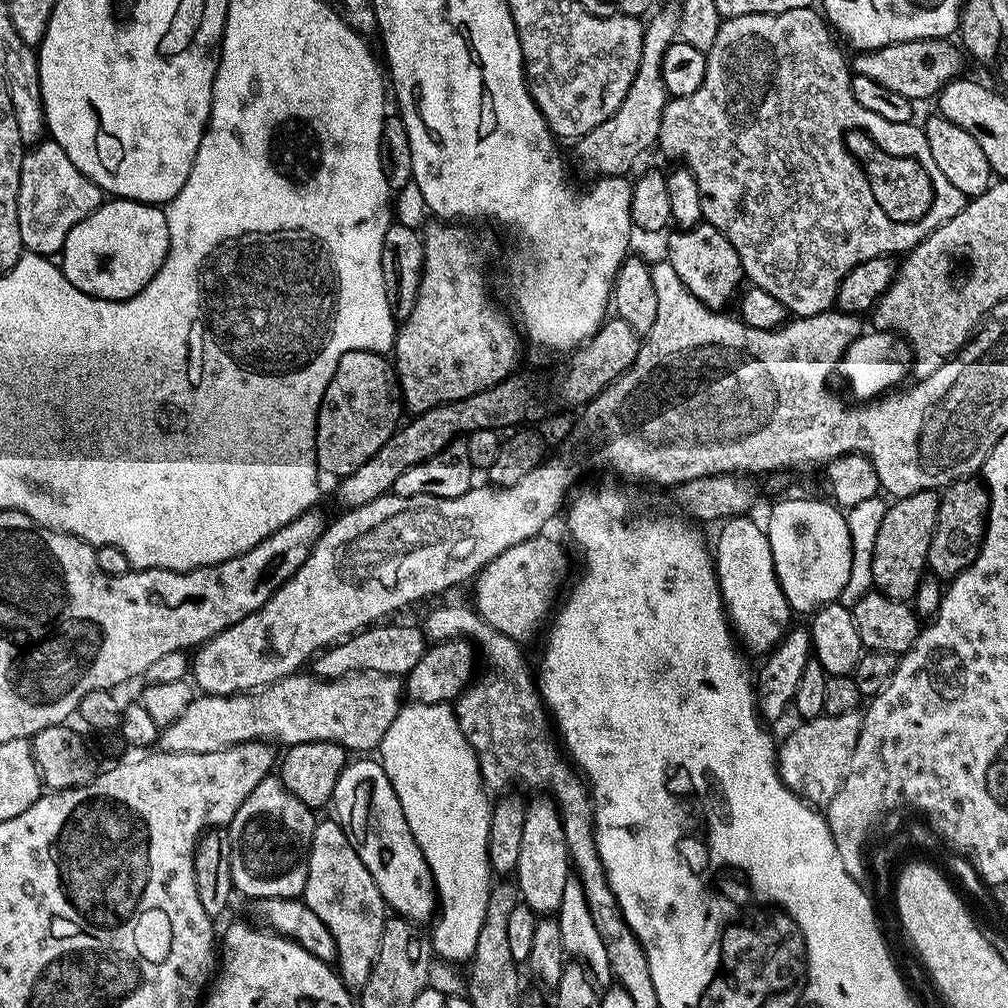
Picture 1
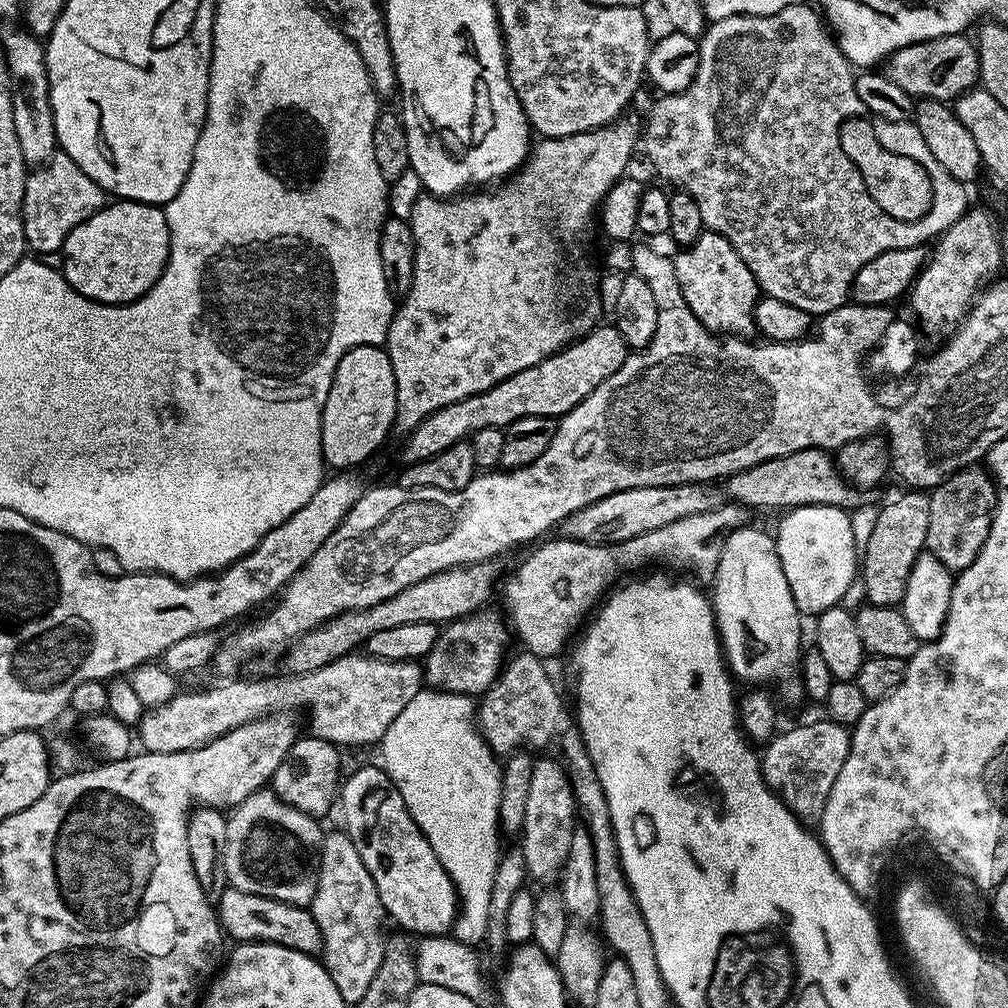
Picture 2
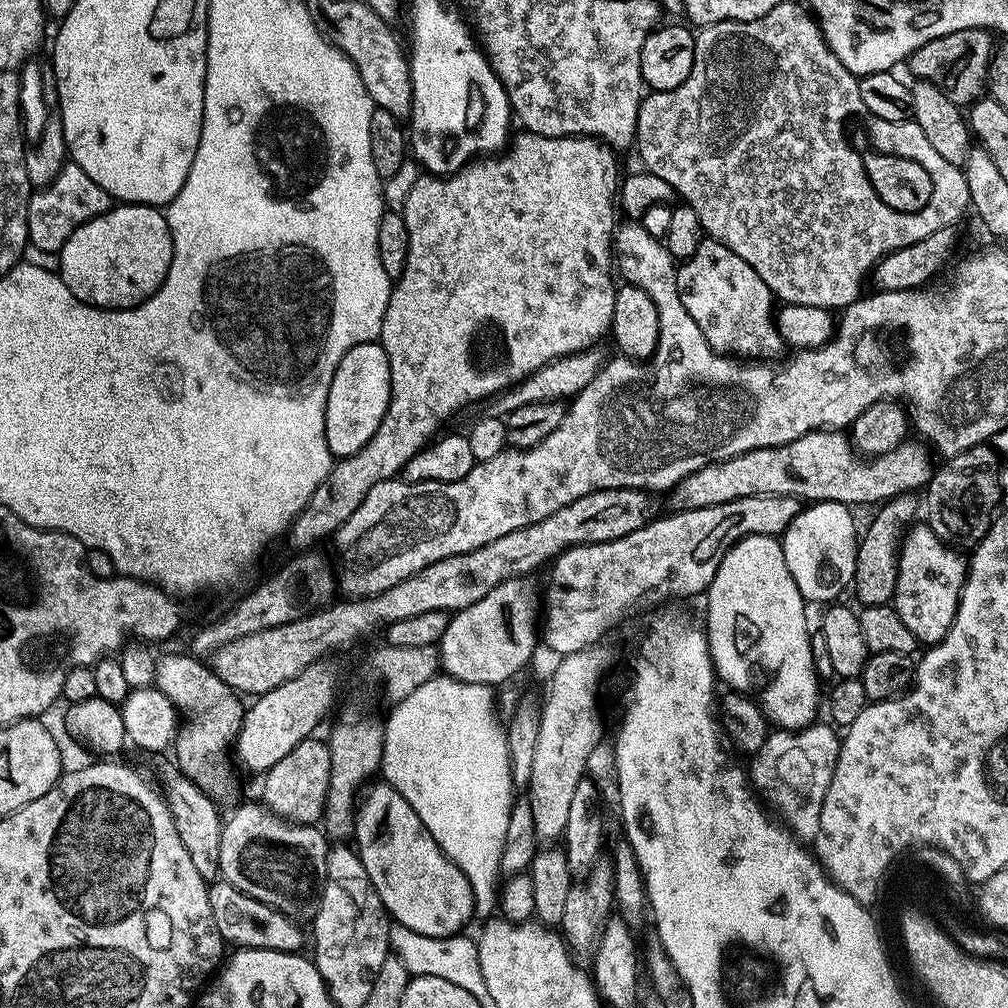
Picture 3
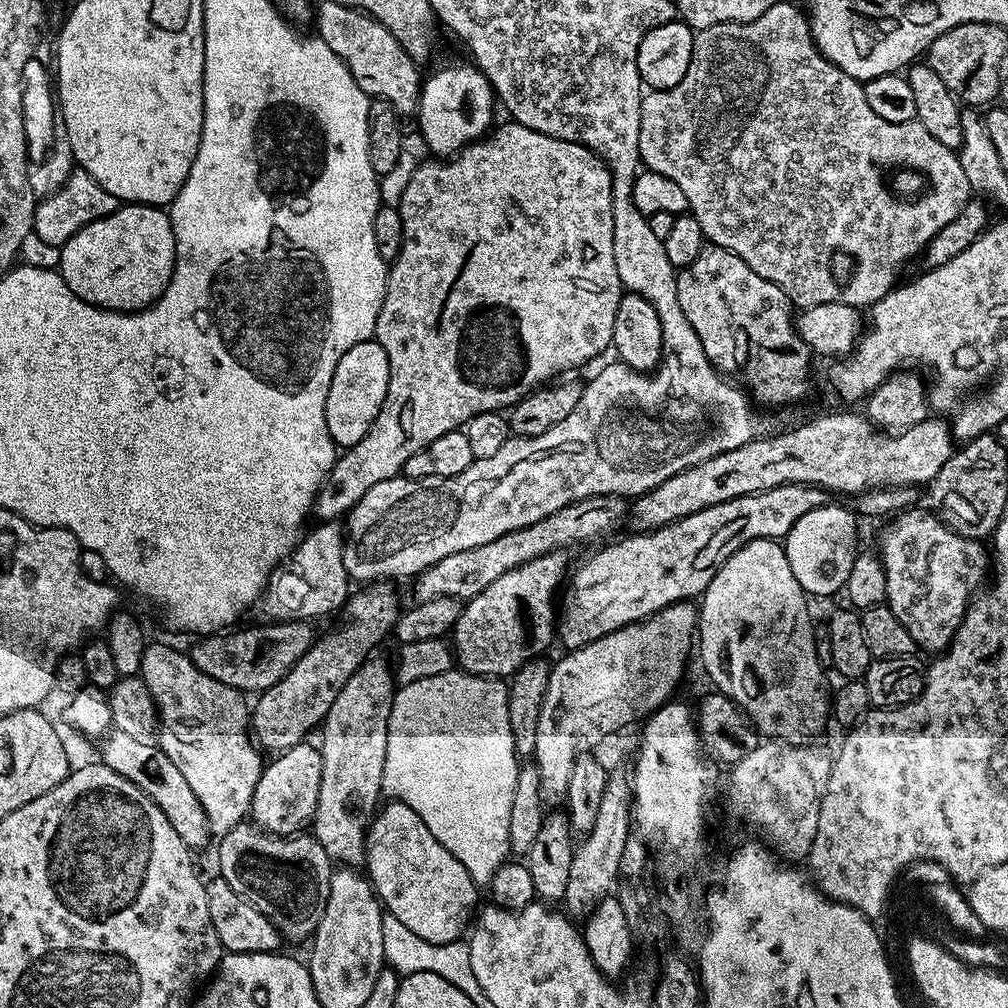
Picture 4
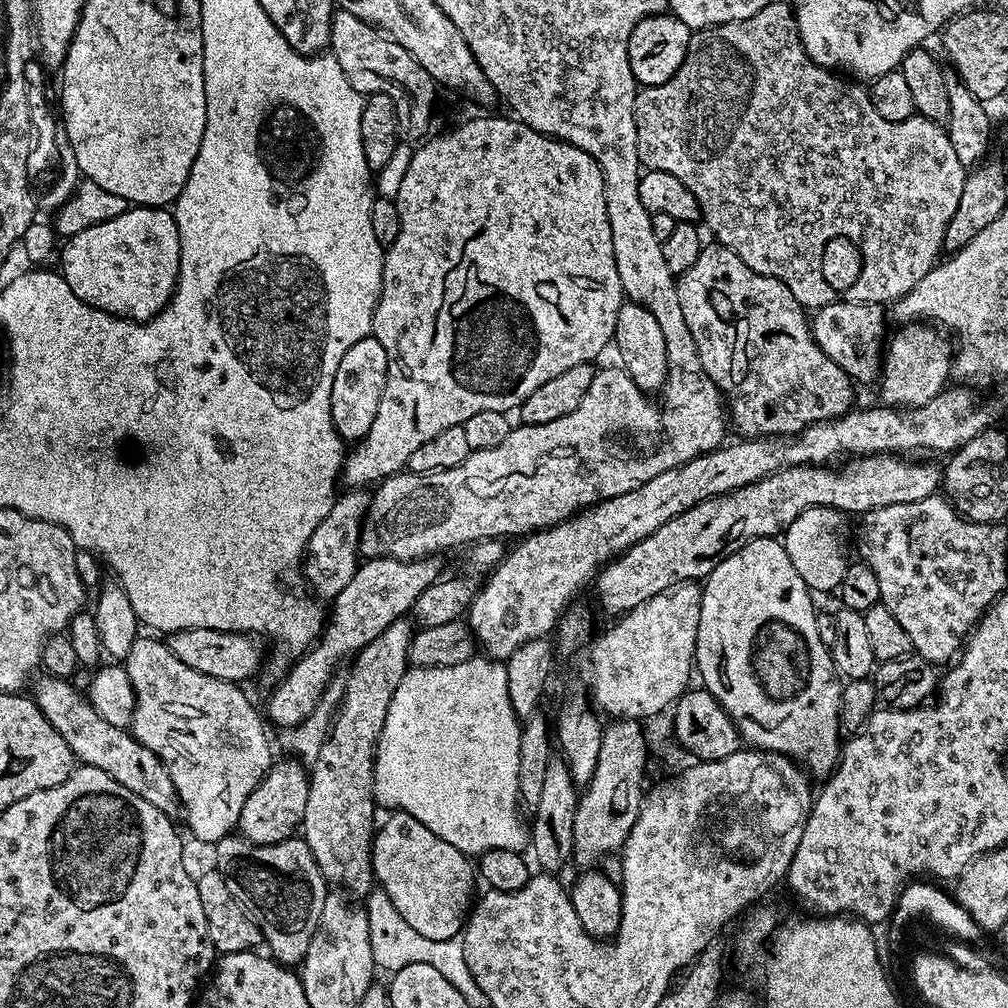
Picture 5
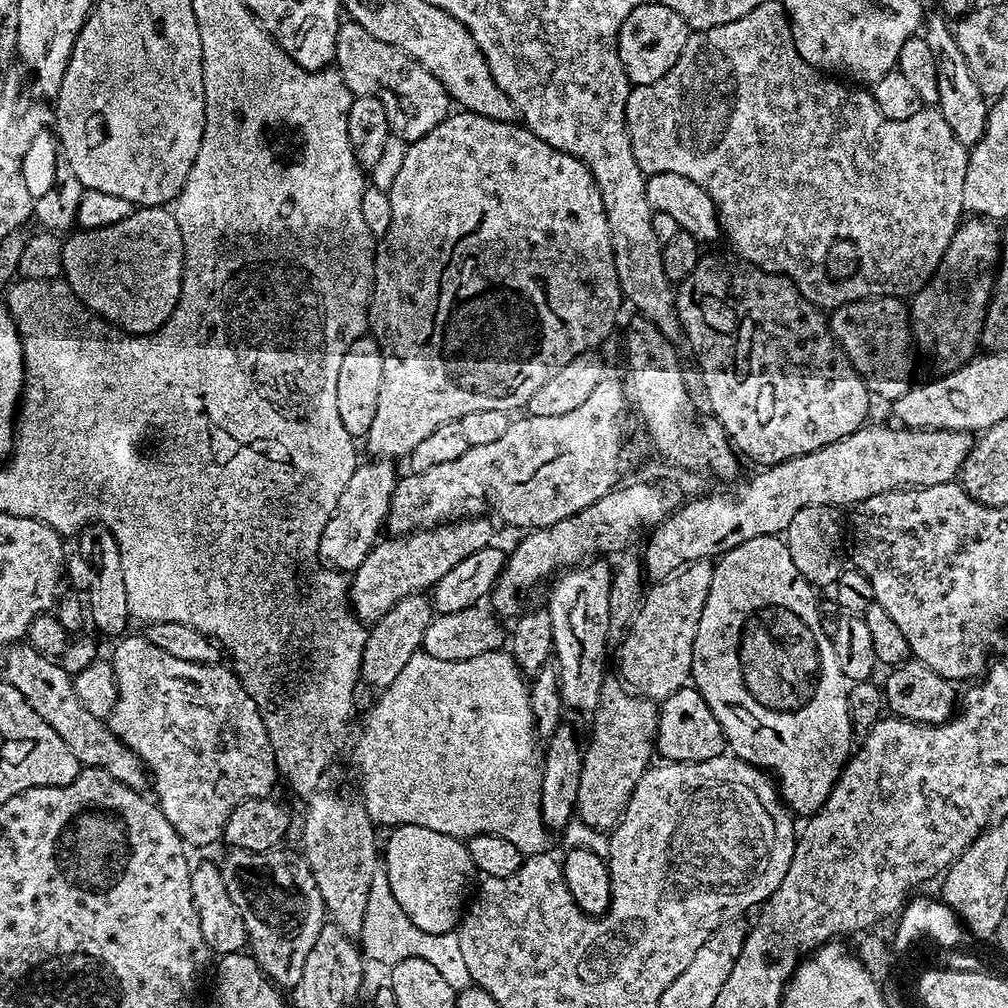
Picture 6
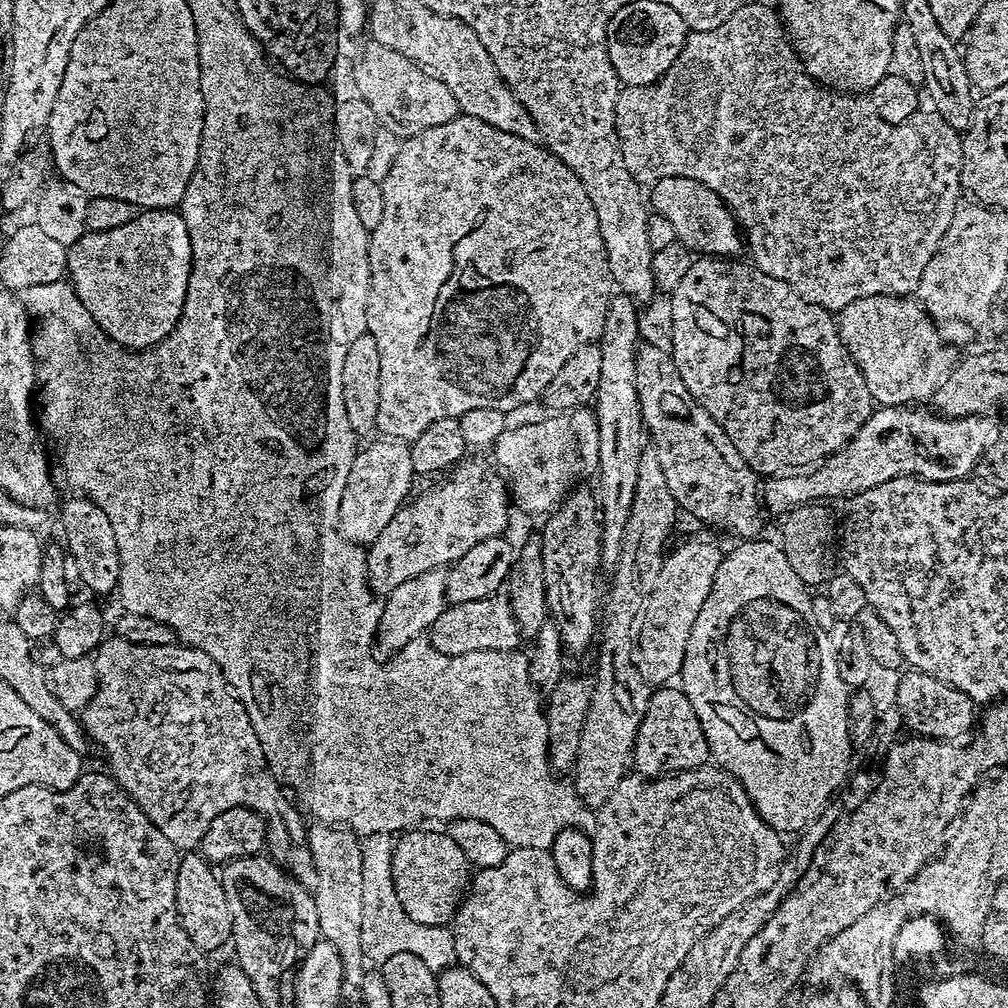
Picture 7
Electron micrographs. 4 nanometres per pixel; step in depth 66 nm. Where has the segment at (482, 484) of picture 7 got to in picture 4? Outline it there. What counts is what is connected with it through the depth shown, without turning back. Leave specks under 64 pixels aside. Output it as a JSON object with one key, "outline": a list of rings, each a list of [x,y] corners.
{"outline":[[[372,582],[361,587],[364,588],[361,592],[353,591],[346,605],[348,621],[326,633],[321,640],[320,637],[313,639],[296,665],[277,684],[259,693],[257,700],[260,701],[250,712],[250,731],[261,749],[269,748],[272,754],[285,752],[311,737],[308,735],[323,725],[330,706],[334,706],[334,698],[338,698],[342,686],[350,682],[350,674],[354,674],[395,629],[402,604],[396,601],[392,587],[388,582]]]}

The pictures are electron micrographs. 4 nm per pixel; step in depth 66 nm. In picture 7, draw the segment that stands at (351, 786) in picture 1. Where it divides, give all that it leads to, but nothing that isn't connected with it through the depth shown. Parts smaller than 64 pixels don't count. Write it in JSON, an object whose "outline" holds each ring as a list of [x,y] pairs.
{"outline":[[[408,830],[395,841],[392,850],[392,881],[396,887],[398,898],[414,918],[414,922],[422,922],[426,926],[435,928],[447,925],[460,908],[460,902],[464,899],[470,888],[470,865],[466,854],[462,852],[458,842],[450,838],[447,831],[420,832],[424,830]]]}

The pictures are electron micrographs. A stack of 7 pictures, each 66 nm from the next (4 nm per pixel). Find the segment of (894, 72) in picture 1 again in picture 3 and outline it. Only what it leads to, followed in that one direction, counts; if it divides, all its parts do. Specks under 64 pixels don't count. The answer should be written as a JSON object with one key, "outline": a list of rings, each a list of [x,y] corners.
{"outline":[[[986,28],[954,30],[942,38],[926,42],[926,46],[909,56],[906,68],[913,72],[916,80],[928,80],[938,86],[950,98],[950,102],[961,106],[971,106],[985,95],[988,82],[988,67],[994,51],[993,33]]]}

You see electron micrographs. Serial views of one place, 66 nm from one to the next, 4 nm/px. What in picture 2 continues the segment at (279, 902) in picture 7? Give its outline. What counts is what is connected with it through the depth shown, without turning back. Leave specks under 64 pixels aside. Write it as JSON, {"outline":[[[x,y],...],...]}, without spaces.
{"outline":[[[271,787],[259,788],[237,808],[231,809],[228,816],[224,851],[224,874],[227,883],[238,890],[269,896],[287,904],[311,905],[320,873],[320,846],[325,838],[325,833],[320,832],[320,824],[317,817],[307,816],[302,814],[302,810],[294,810],[294,806],[284,804]]]}

